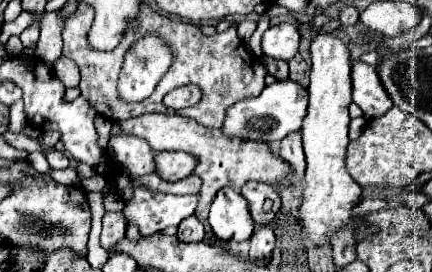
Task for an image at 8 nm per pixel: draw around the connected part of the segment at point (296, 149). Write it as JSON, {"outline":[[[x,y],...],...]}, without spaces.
{"outline":[[[294,131],[290,135],[286,135],[282,139],[282,145],[280,145],[280,157],[286,157],[286,161],[292,165],[294,169],[294,175],[292,179],[296,183],[300,183],[300,179],[304,177],[304,169],[306,169],[306,159],[304,159],[304,151],[302,151],[302,137],[300,137],[300,131]]]}

